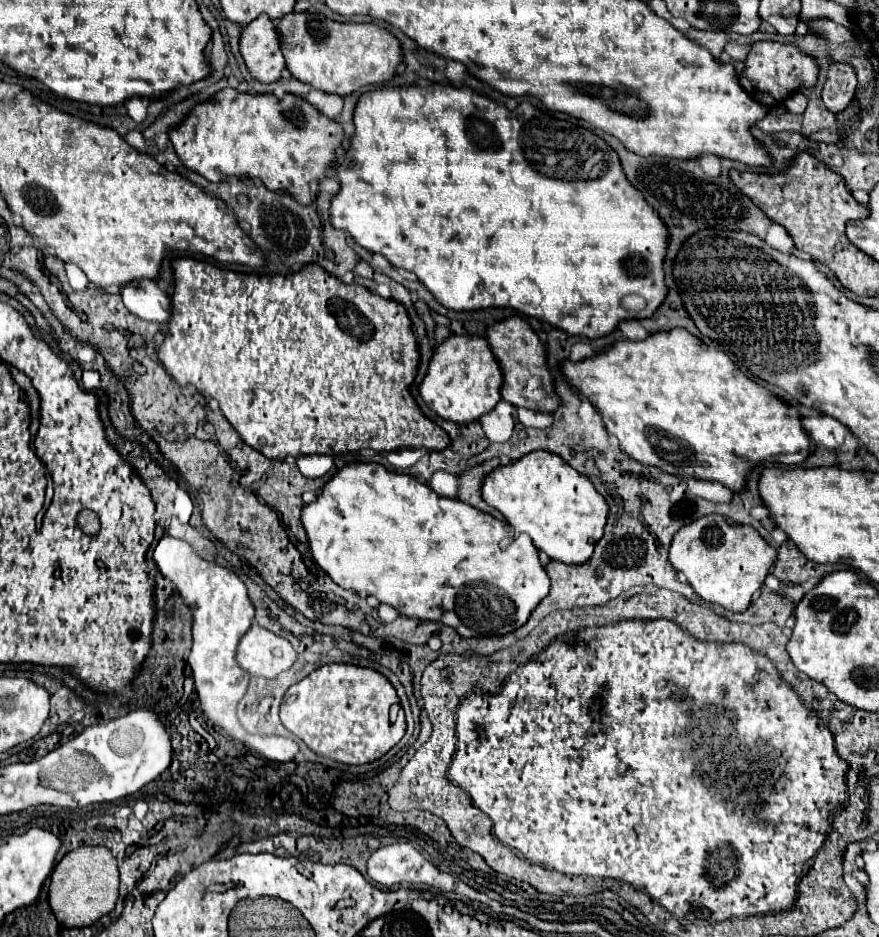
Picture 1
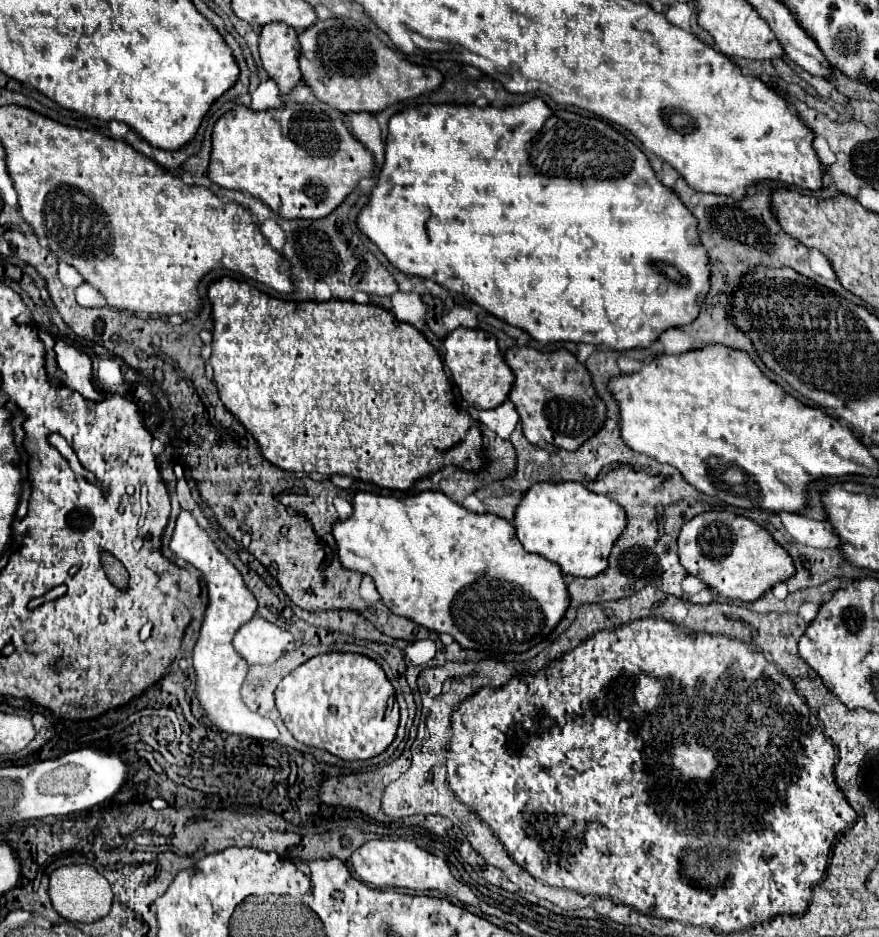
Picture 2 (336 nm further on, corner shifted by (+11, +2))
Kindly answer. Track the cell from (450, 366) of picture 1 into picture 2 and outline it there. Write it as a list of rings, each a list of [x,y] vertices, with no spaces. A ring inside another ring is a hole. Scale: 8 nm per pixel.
[[[458,327],[452,333],[446,335],[444,339],[444,363],[450,369],[450,379],[452,383],[460,389],[462,399],[472,407],[472,409],[494,409],[502,405],[502,401],[508,397],[512,383],[514,383],[514,373],[506,365],[498,345],[496,337],[482,331],[482,329],[466,329]]]

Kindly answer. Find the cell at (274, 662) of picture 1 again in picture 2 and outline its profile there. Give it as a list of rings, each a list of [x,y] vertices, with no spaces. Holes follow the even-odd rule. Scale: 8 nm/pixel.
[[[256,615],[234,635],[234,649],[248,665],[270,665],[294,649],[294,637]]]

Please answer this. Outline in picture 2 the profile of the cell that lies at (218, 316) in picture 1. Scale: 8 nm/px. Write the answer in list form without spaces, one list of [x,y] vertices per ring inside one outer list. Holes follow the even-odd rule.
[[[230,277],[216,279],[208,285],[208,299],[212,305],[212,355],[210,365],[214,369],[214,383],[218,387],[220,401],[224,407],[246,427],[246,431],[256,439],[260,453],[264,459],[268,459],[272,465],[284,469],[284,471],[304,471],[304,473],[322,473],[322,475],[348,475],[360,481],[376,483],[378,487],[388,489],[410,489],[412,483],[420,477],[428,477],[436,473],[444,465],[458,465],[466,471],[478,471],[484,463],[482,453],[482,433],[478,427],[478,421],[470,417],[468,411],[458,409],[456,397],[450,389],[448,377],[442,367],[442,359],[438,351],[428,343],[428,339],[410,323],[396,319],[390,311],[378,307],[378,305],[360,305],[354,301],[280,301],[274,297],[268,297],[266,293],[250,287],[248,283],[240,283]]]

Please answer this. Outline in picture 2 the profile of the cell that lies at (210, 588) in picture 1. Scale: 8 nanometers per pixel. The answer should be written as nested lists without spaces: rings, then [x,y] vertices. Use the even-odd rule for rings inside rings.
[[[180,511],[178,515],[174,535],[170,539],[170,549],[174,551],[174,555],[196,567],[202,573],[208,587],[208,609],[204,613],[202,629],[194,647],[196,695],[200,697],[200,705],[204,707],[206,715],[212,717],[212,721],[216,721],[216,727],[224,729],[226,733],[260,737],[268,741],[278,739],[280,733],[276,725],[266,717],[254,715],[240,699],[240,685],[246,675],[246,661],[234,651],[232,637],[244,623],[248,623],[254,617],[258,607],[256,597],[244,585],[240,571],[216,549],[208,533],[198,527],[196,519],[188,511]]]

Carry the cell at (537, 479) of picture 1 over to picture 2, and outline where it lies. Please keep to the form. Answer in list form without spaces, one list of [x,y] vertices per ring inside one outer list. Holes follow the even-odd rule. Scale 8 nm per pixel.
[[[534,483],[520,499],[514,527],[528,553],[542,555],[560,565],[572,577],[594,577],[608,567],[614,541],[626,527],[624,509],[606,495],[598,495],[580,483]]]

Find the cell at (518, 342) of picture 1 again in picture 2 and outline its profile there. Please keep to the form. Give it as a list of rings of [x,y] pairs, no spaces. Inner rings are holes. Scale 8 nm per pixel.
[[[512,347],[504,353],[504,359],[516,377],[508,399],[514,403],[522,421],[524,437],[530,443],[544,441],[576,451],[600,431],[606,421],[606,407],[594,393],[586,367],[570,351],[556,349],[544,353],[532,347]]]

